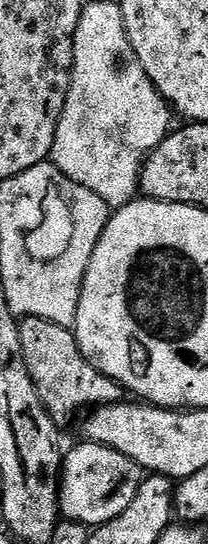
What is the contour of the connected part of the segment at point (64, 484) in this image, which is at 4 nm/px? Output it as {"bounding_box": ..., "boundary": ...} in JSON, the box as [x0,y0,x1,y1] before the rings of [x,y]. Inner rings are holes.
{"bounding_box":[58,442,144,526],"boundary":[[[81,442],[65,453],[62,475],[58,481],[58,510],[67,520],[75,520],[87,526],[112,522],[124,510],[128,510],[132,498],[140,490],[144,473],[132,458],[124,458],[120,450],[112,450],[103,444]]]}

